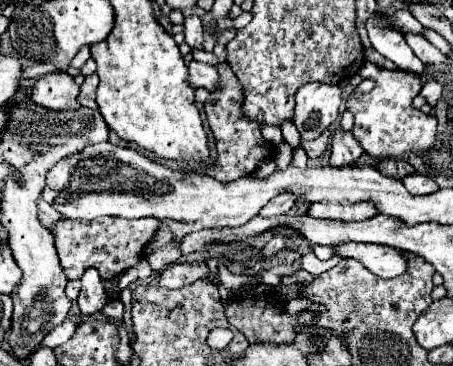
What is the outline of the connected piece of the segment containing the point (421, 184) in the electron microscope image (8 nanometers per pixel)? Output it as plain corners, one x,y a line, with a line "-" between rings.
407,175
403,179
403,185
413,195
429,195
437,191
437,183
433,179
427,179
423,175

